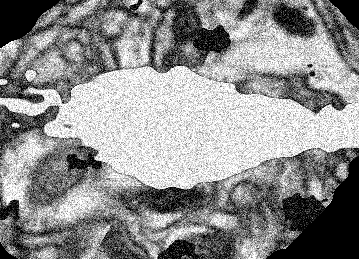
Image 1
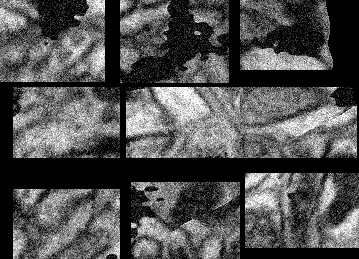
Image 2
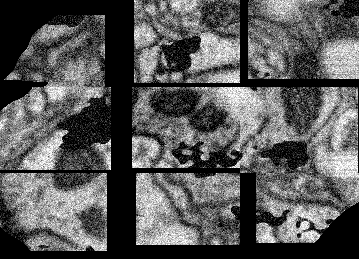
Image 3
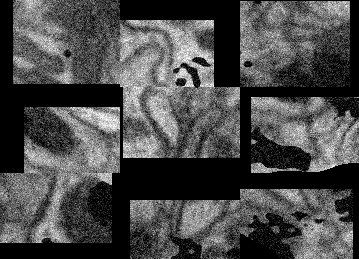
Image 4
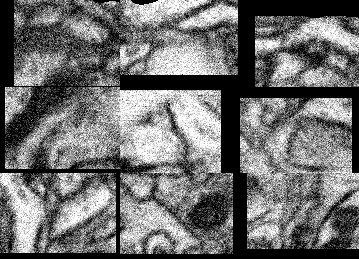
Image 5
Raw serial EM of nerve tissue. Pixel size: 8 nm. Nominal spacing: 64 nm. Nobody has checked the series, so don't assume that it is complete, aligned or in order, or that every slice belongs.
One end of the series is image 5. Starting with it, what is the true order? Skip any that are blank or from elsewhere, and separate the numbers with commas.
5, 2, 1, 3, 4

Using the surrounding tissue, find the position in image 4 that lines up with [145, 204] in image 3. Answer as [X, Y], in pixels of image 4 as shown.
[191, 51]

